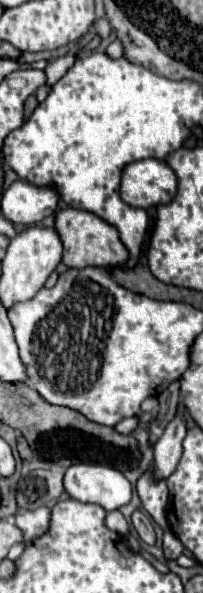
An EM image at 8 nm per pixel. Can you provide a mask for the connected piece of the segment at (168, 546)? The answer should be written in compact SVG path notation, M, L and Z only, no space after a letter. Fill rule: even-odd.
M167 530L163 534L163 552L165 552L165 558L171 558L171 560L181 556L181 552L183 552L183 544L171 530Z

